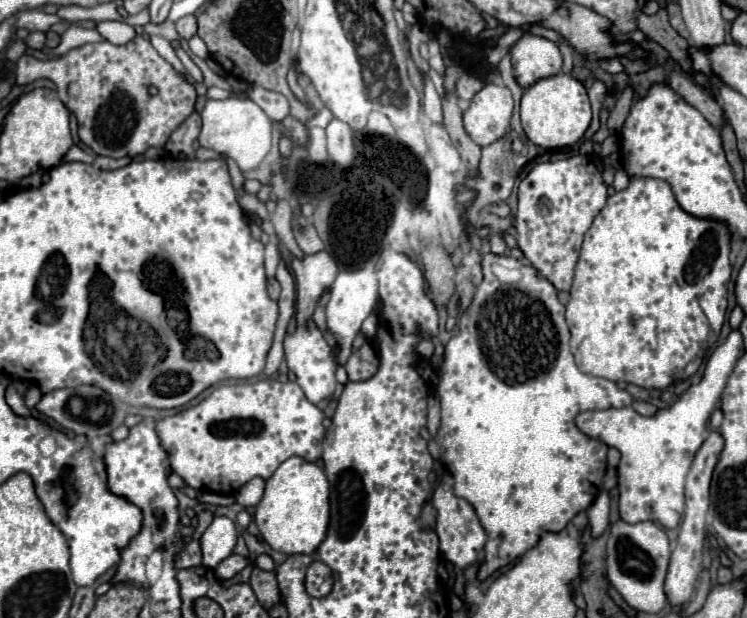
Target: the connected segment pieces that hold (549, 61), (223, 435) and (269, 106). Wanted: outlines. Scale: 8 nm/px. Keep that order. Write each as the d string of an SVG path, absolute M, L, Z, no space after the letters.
M531 34L521 36L521 40L511 48L511 62L521 88L529 88L537 80L559 74L563 66L557 44Z
M261 380L261 382L247 382L247 384L235 384L235 386L219 386L213 390L211 396L207 396L205 400L201 400L197 406L191 406L183 412L177 412L173 416L161 418L157 420L157 436L161 440L161 446L165 448L165 452L169 452L171 458L171 468L175 474L179 474L183 478L183 482L195 490L213 490L213 492L221 492L221 494L235 494L243 484L247 484L251 478L261 476L263 480L267 480L281 462L285 462L291 456L301 456L309 462L315 462L321 456L323 450L323 436L325 436L325 428L323 428L323 412L311 404L305 394L301 392L301 388L295 382L277 382L277 380Z
M253 86L249 88L249 96L271 118L271 122L283 122L283 118L289 116L289 102L279 92Z

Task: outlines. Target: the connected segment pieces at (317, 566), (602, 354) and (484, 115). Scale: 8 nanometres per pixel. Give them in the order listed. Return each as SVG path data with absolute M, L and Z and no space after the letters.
M315 560L309 568L307 568L307 578L305 578L305 588L311 596L321 598L327 596L333 588L333 574L331 568L325 562Z
M631 178L629 186L609 196L603 210L595 216L575 268L565 318L579 370L647 390L663 390L677 380L691 378L725 322L727 282L731 276L729 250L731 238L725 224L683 212L671 186L663 180Z
M485 82L463 112L463 128L475 144L489 146L505 134L511 122L511 114L511 90L503 84Z

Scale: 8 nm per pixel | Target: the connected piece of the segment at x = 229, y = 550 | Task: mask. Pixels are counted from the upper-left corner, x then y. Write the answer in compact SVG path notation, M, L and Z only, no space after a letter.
M215 516L209 528L201 536L201 550L203 550L203 564L215 568L227 556L233 554L237 542L235 524L225 516Z

